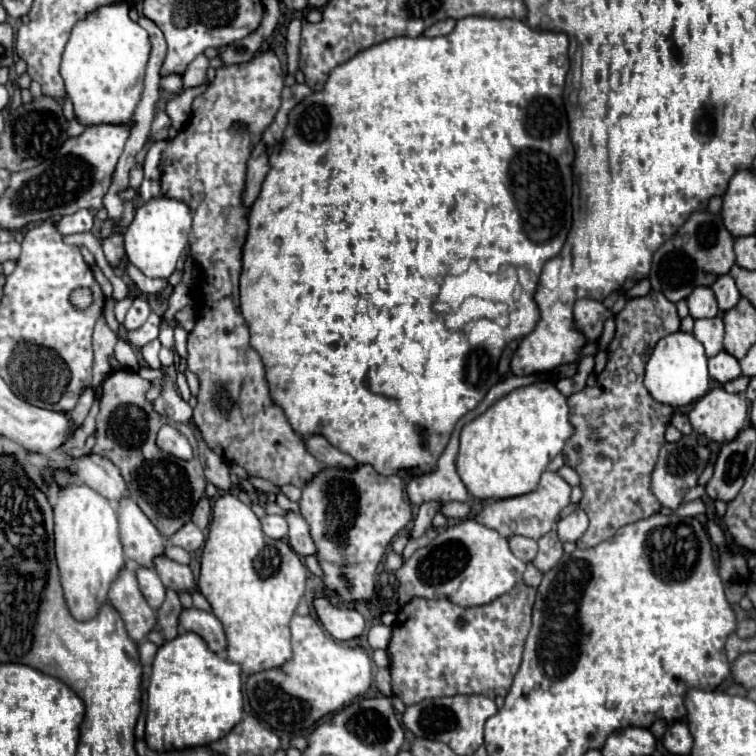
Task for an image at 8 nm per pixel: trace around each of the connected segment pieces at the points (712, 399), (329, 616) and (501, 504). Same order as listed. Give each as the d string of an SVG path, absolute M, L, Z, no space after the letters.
M722 387L708 391L688 413L692 429L710 441L728 443L748 423L748 405L742 395L726 393Z
M316 595L314 611L318 615L318 621L324 625L324 629L338 641L356 639L364 631L364 617L356 609L336 607L332 605L324 595Z
M544 471L540 485L536 491L520 495L520 497L510 497L502 501L488 501L482 511L476 515L476 521L488 529L498 531L502 537L512 537L512 535L524 535L530 539L540 539L544 533L548 533L560 511L570 503L570 485L552 471Z

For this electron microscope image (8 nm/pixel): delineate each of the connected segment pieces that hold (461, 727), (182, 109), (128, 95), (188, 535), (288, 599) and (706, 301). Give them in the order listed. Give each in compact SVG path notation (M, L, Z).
M454 695L454 697L434 697L420 701L420 705L410 705L402 713L402 725L410 729L416 737L426 737L446 743L456 755L472 755L482 743L484 721L496 713L496 703L484 695Z
M202 84L196 88L184 89L182 93L178 93L176 97L172 97L172 99L168 101L166 113L170 115L172 127L174 127L176 131L184 129L184 125L188 123L188 119L190 119L190 115L192 115L192 109L190 109L190 107L192 107L192 101L204 93L207 87L207 84Z
M114 3L96 9L90 13L84 21L80 21L73 27L70 35L70 43L66 45L60 75L66 83L66 93L74 105L76 121L82 125L98 125L98 123L110 123L110 125L126 125L132 119L132 113L140 101L142 85L144 85L144 71L148 63L150 53L150 39L148 33L128 17L128 5Z
M188 521L186 525L182 525L182 527L170 537L170 543L172 543L172 545L178 545L178 547L190 551L190 553L194 553L196 549L202 547L204 535L202 535L202 531L200 531L192 521Z
M222 495L214 503L212 511L212 523L208 541L202 551L200 561L200 579L198 579L198 591L208 599L212 613L220 619L224 625L224 633L228 637L228 659L232 663L238 663L246 675L264 671L264 669L276 669L292 659L292 647L290 647L290 619L298 607L300 597L304 595L306 587L306 567L302 565L300 557L288 547L286 541L274 541L266 543L266 537L262 533L260 521L250 509L250 505L244 505L238 501L236 495Z
M696 287L692 295L688 297L688 307L690 307L690 317L700 319L700 317L716 317L720 315L716 297L710 287Z

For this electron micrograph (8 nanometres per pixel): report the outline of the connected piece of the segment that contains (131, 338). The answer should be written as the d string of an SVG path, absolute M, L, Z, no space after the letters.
M150 317L140 329L126 331L126 341L132 347L144 347L146 343L150 343L152 339L158 337L158 325L160 325L160 321L154 321L154 317Z

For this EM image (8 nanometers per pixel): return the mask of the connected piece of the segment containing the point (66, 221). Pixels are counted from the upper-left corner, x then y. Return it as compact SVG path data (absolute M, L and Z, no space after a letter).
M80 209L72 215L66 215L62 217L58 223L56 223L56 229L60 235L70 235L70 233L82 233L82 231L90 231L92 229L92 213L88 209Z

